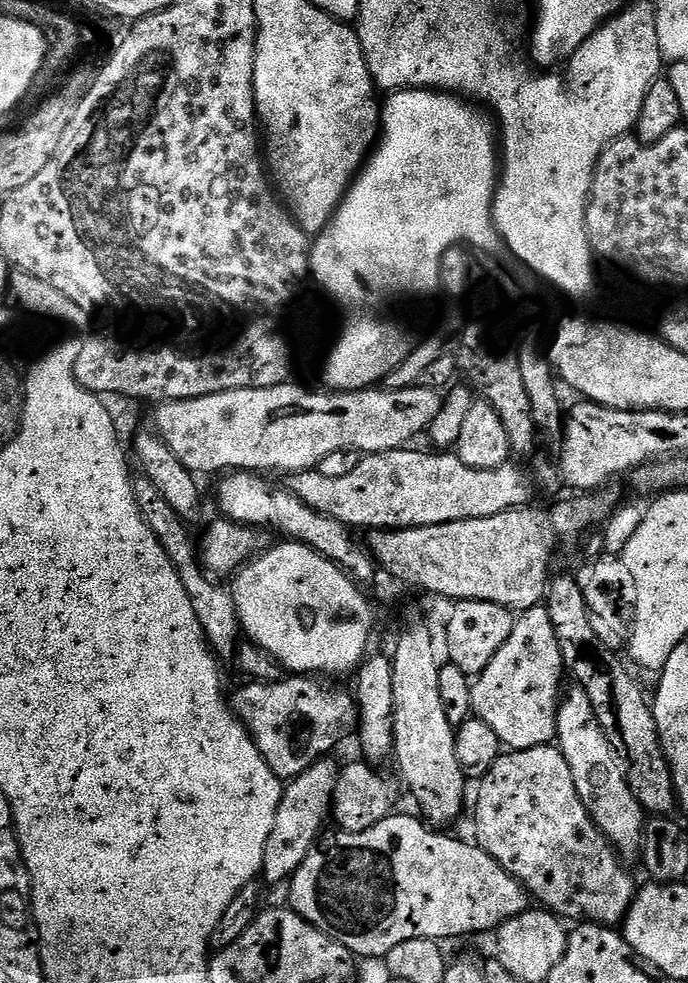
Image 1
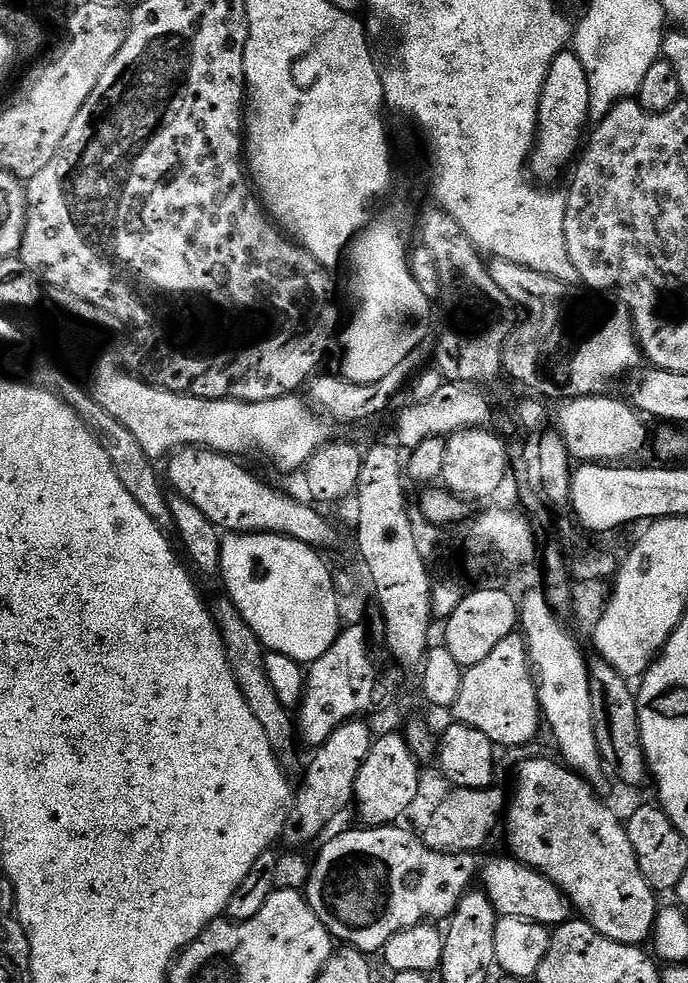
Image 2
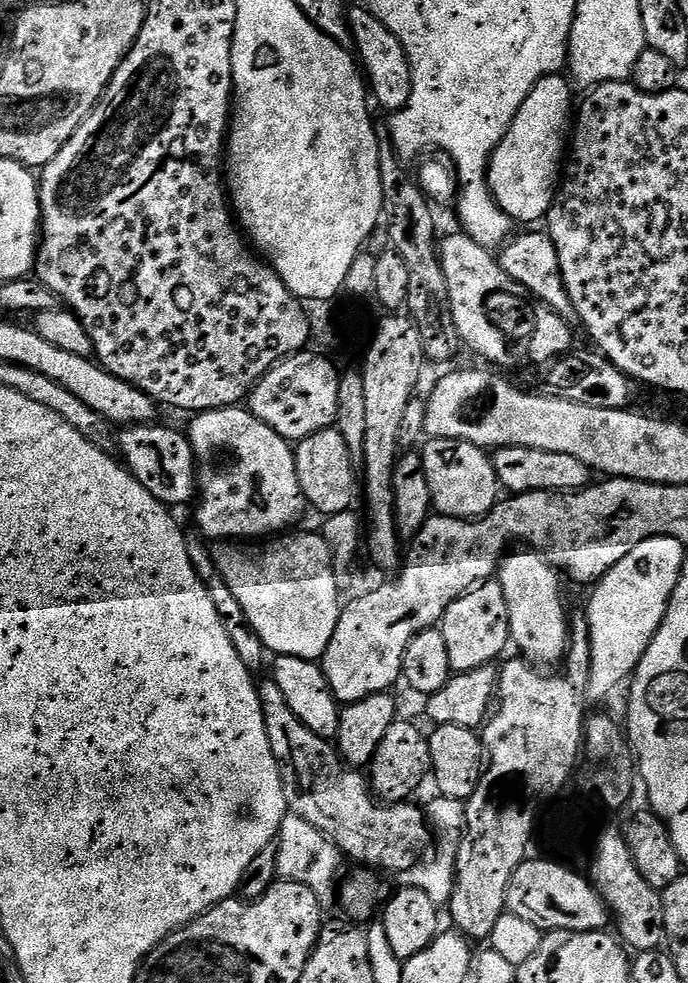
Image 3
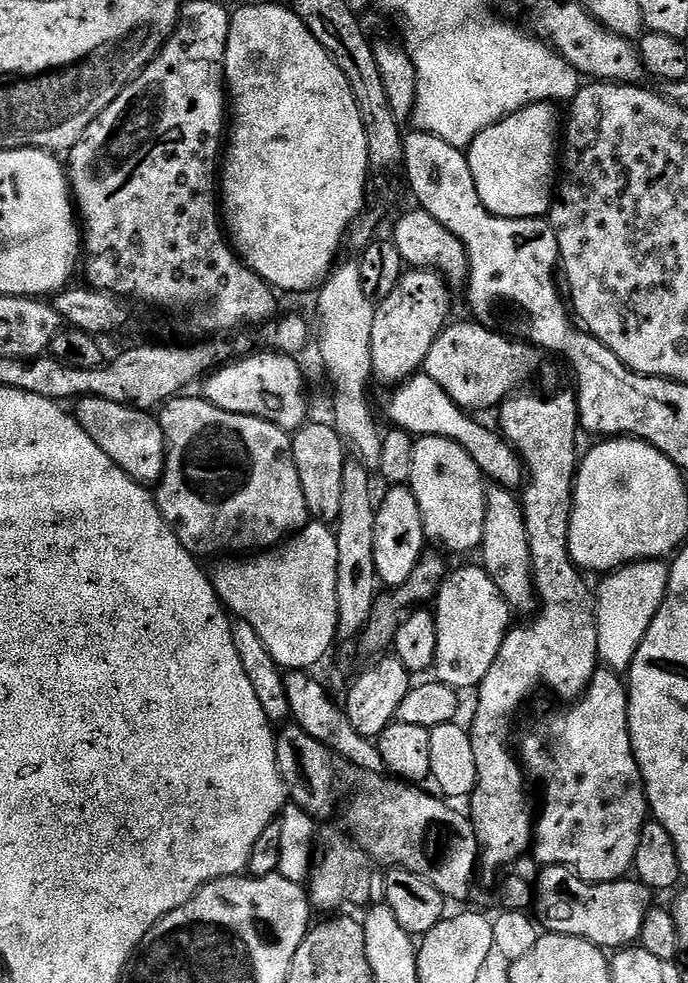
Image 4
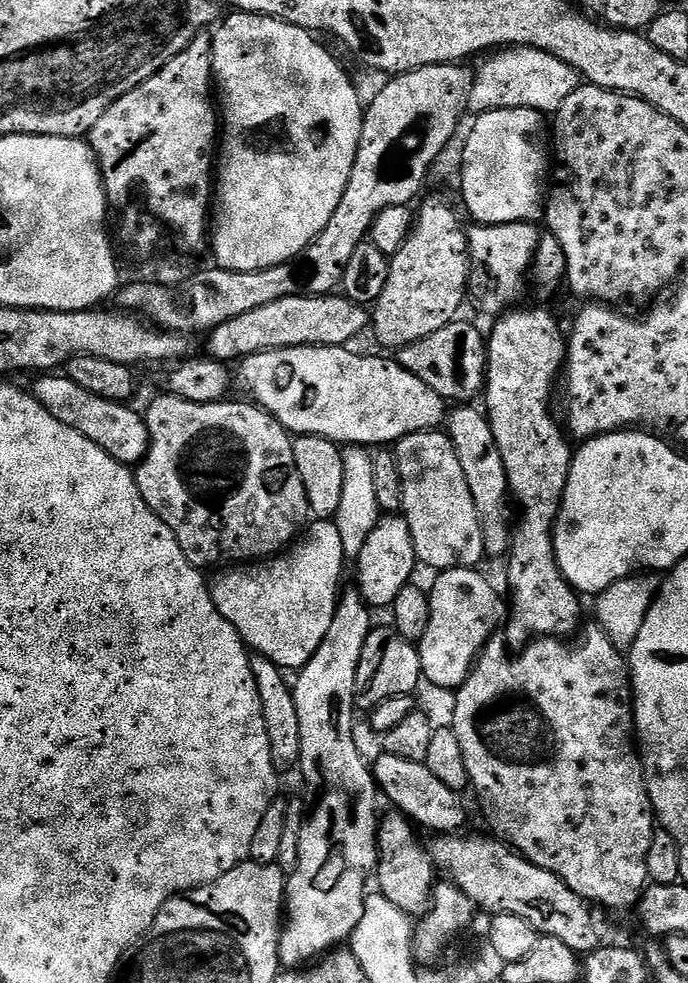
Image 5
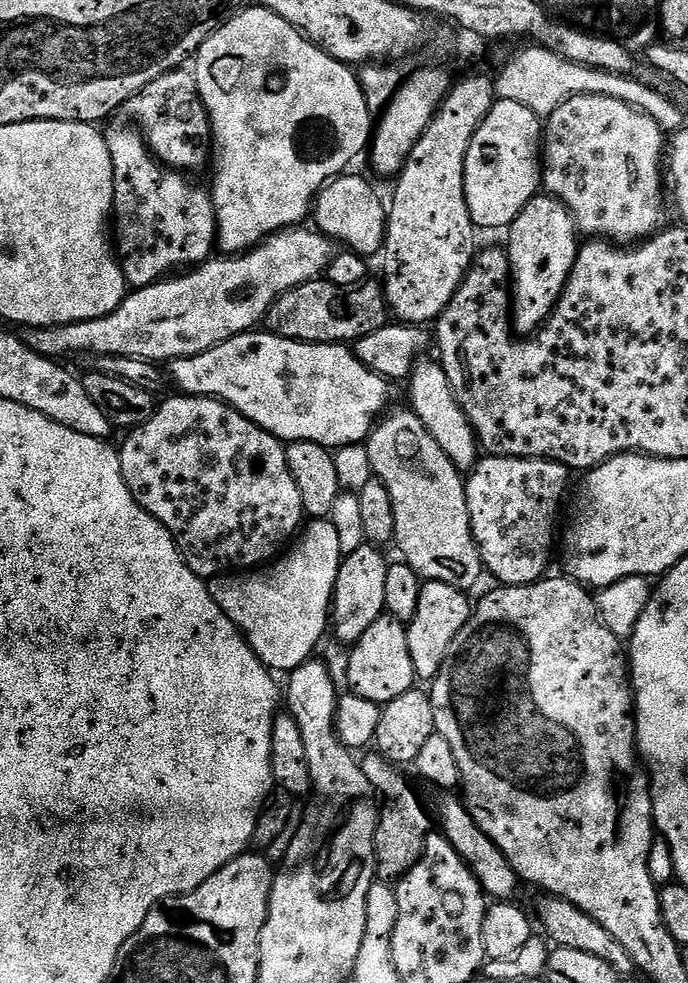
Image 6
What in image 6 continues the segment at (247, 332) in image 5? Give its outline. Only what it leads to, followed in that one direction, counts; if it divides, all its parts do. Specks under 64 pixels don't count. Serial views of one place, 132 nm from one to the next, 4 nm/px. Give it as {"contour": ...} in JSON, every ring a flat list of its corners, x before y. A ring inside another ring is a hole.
{"contour":[[317,278,306,282,297,288,291,288,272,303,272,309,266,317,267,331,275,336,301,340,304,344,342,344,361,340,366,334,374,334,374,330,389,323,390,313,384,297,383,287,379,283,365,282,356,288,339,288,330,283,327,278]]}

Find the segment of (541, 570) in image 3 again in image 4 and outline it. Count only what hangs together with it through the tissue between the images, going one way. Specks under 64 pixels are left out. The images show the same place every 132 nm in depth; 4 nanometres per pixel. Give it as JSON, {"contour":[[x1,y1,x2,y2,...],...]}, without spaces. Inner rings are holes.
{"contour":[[499,486,487,489,488,509,484,523,484,543,482,566,490,574,494,586,506,598,509,608,517,613,524,612,534,604,534,589,532,586,532,559,526,534,524,509,515,491]]}

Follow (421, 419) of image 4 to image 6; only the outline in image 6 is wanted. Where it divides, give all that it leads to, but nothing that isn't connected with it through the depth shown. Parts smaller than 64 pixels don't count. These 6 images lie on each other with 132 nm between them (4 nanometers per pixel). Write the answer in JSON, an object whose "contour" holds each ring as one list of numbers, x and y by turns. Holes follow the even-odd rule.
{"contour":[[267,330,244,332,197,356,171,361,170,380,180,387,177,389,185,396,207,396,209,400,220,400,230,405,281,442,309,440,329,450,364,444,389,407,389,381,362,366,351,347,304,344,301,340,275,336]]}

